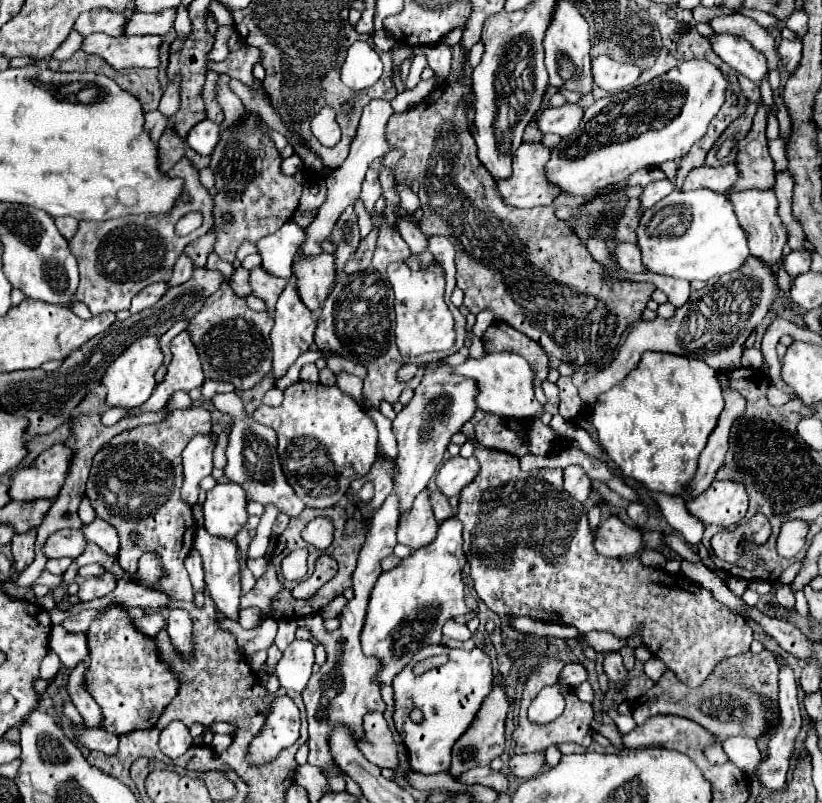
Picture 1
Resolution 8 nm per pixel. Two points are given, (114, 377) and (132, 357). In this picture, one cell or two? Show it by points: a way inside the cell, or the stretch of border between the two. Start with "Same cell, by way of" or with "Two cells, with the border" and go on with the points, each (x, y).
Same cell, by way of (120, 365)

